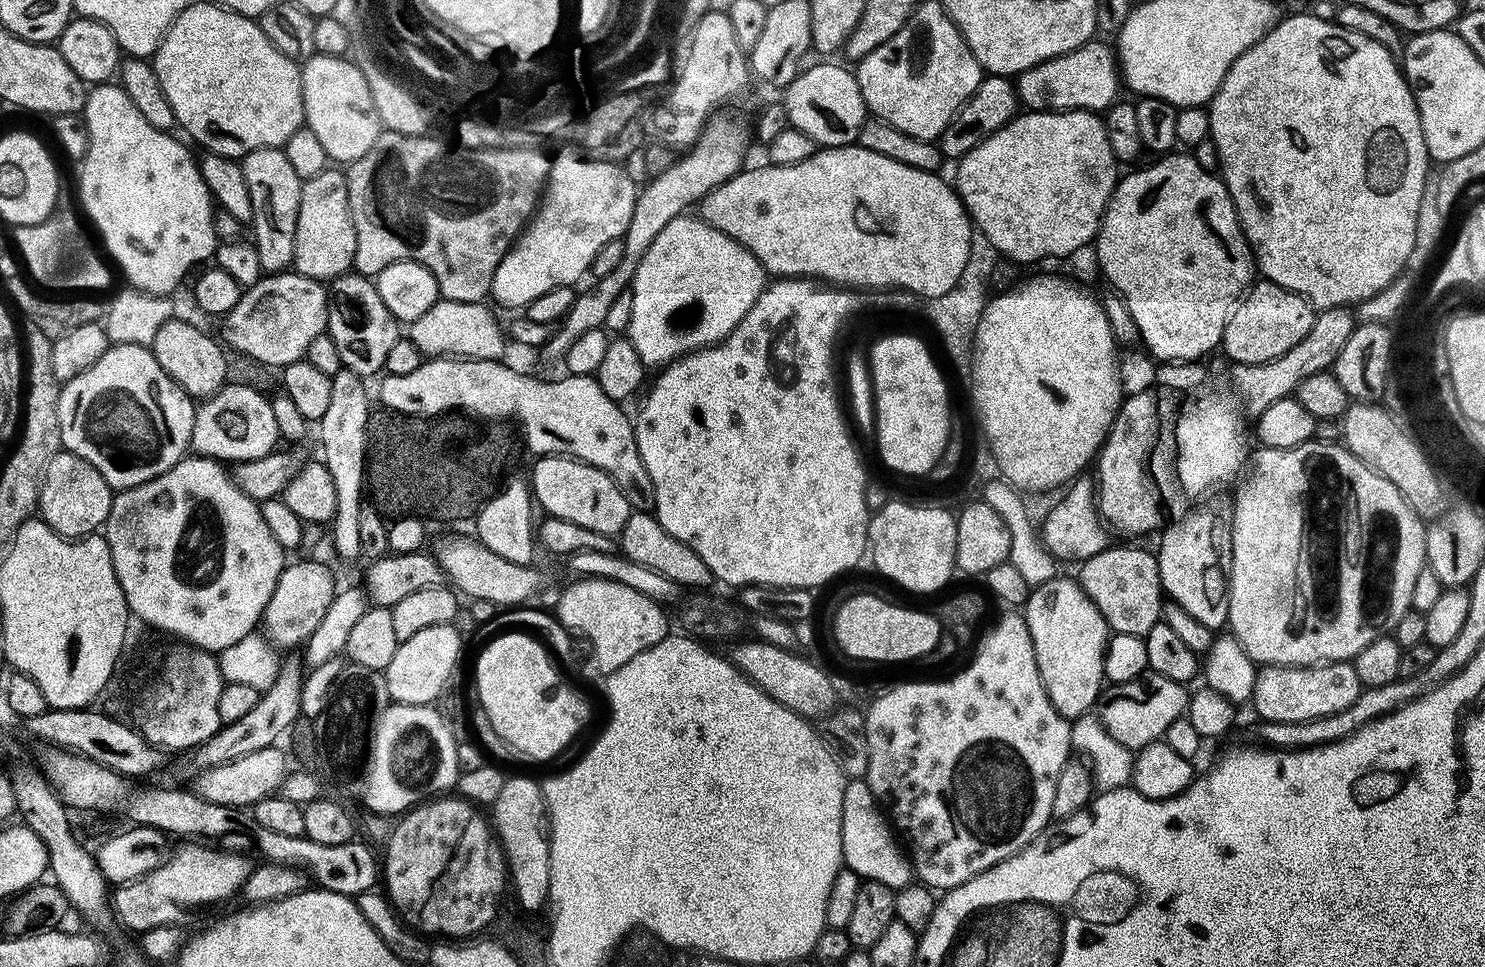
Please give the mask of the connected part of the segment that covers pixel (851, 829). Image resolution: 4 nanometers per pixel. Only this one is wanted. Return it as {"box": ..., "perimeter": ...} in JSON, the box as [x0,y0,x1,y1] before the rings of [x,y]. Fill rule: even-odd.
{"box":[842,779,914,890],"perimeter":[[[849,779],[842,794],[843,867],[854,870],[854,874],[858,874],[861,881],[882,882],[882,886],[897,890],[907,888],[914,880],[914,865],[906,855],[901,841],[892,837],[892,832],[894,833],[893,825],[880,807],[876,795],[870,790],[867,779]]]}

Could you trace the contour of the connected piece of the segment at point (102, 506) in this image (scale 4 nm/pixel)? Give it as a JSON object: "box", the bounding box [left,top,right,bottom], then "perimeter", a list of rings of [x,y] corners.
{"box":[38,450,113,539],"perimeter":[[[61,450],[48,464],[40,488],[38,514],[43,518],[41,520],[43,525],[54,529],[59,536],[80,539],[83,536],[93,535],[103,527],[108,520],[113,495],[113,489],[92,463],[79,458],[73,452]]]}

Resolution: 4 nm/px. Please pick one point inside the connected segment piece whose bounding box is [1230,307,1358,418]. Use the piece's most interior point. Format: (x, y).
(1259, 385)

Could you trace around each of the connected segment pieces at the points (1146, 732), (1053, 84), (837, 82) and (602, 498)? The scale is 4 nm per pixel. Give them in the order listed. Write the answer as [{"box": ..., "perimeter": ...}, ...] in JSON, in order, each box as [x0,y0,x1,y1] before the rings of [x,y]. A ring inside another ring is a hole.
[{"box":[1098,671,1189,750],"perimeter":[[[1147,671],[1130,682],[1111,685],[1112,693],[1103,697],[1098,708],[1098,717],[1104,727],[1122,747],[1139,750],[1154,741],[1167,737],[1172,723],[1185,715],[1189,689],[1183,683],[1172,681],[1160,673]]]},{"box":[1014,38,1122,114],"perimeter":[[[1093,38],[1066,54],[1055,56],[1030,70],[1021,72],[1014,80],[1019,103],[1025,109],[1034,112],[1094,112],[1097,114],[1103,113],[1105,108],[1117,103],[1116,91],[1122,88],[1118,57],[1109,45],[1107,48],[1099,39]]]},{"box":[782,62,866,148],"perimeter":[[[832,62],[820,63],[824,64],[805,67],[783,89],[782,101],[788,123],[802,130],[802,134],[806,134],[817,146],[842,148],[845,144],[855,144],[866,119],[862,90],[856,81],[855,71],[848,69],[847,72],[840,64],[828,64]]]},{"box":[530,456,630,534],"perimeter":[[[542,456],[535,461],[530,475],[530,487],[537,505],[540,504],[549,516],[558,519],[565,519],[566,522],[577,523],[588,530],[618,534],[624,528],[624,523],[628,521],[630,509],[622,490],[615,484],[612,478],[605,474],[601,468],[595,468],[592,464],[585,464],[584,461],[570,456]]]}]

